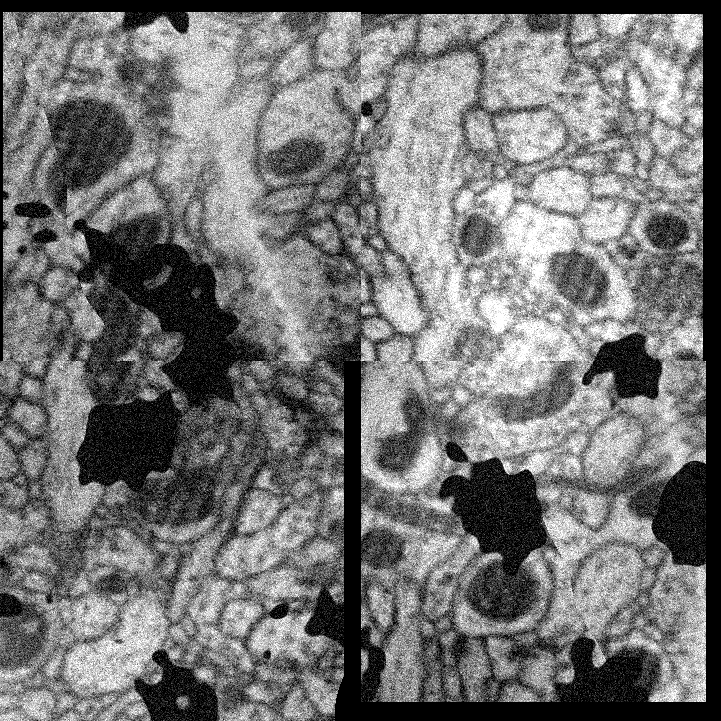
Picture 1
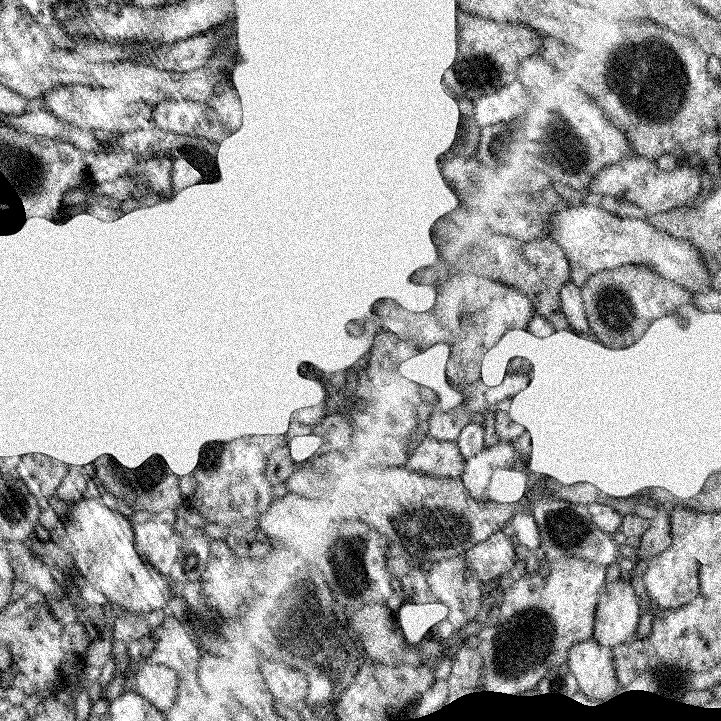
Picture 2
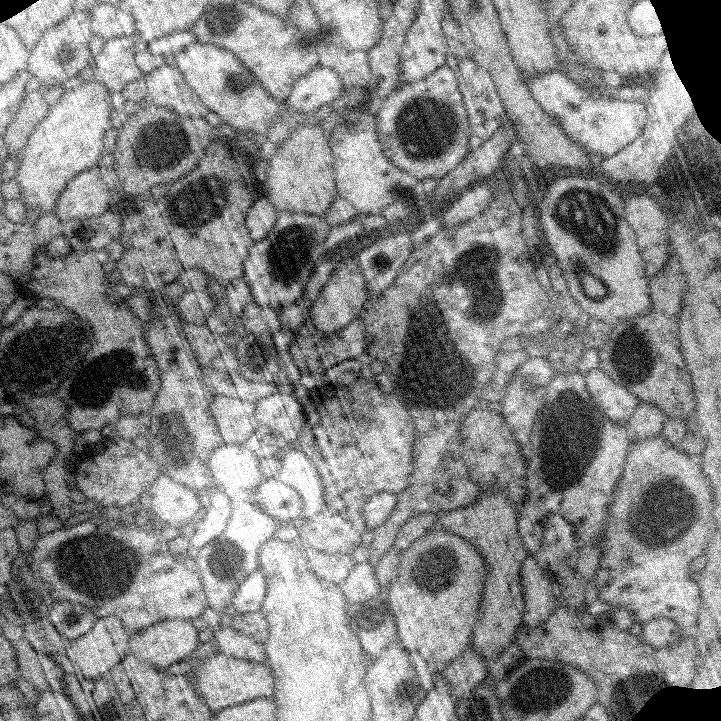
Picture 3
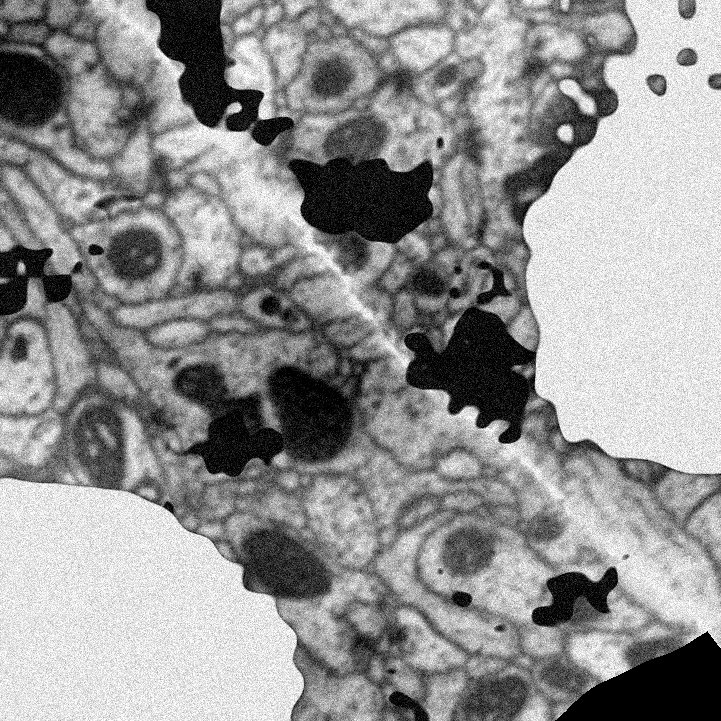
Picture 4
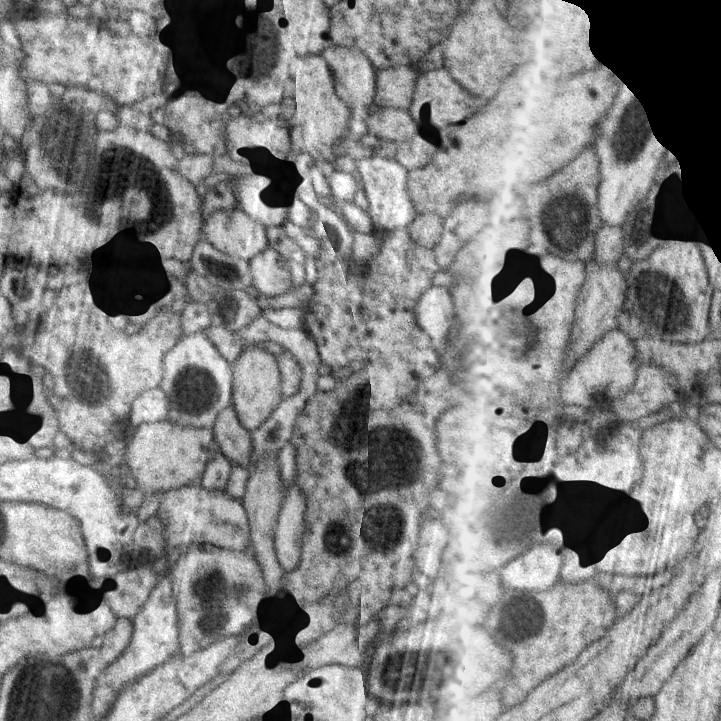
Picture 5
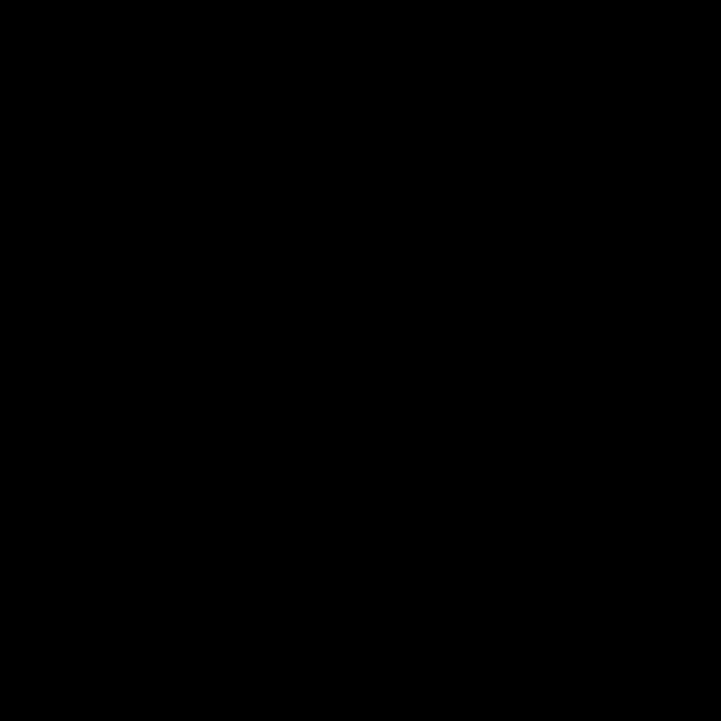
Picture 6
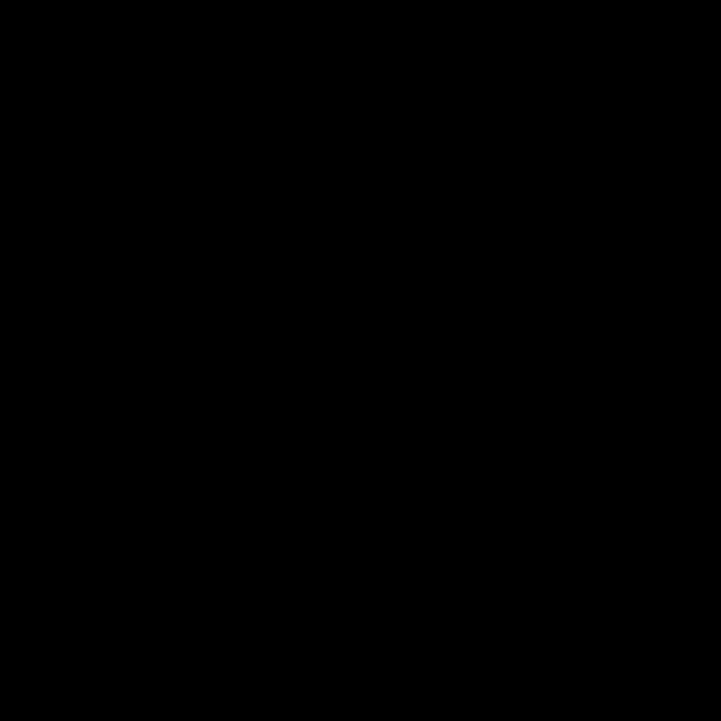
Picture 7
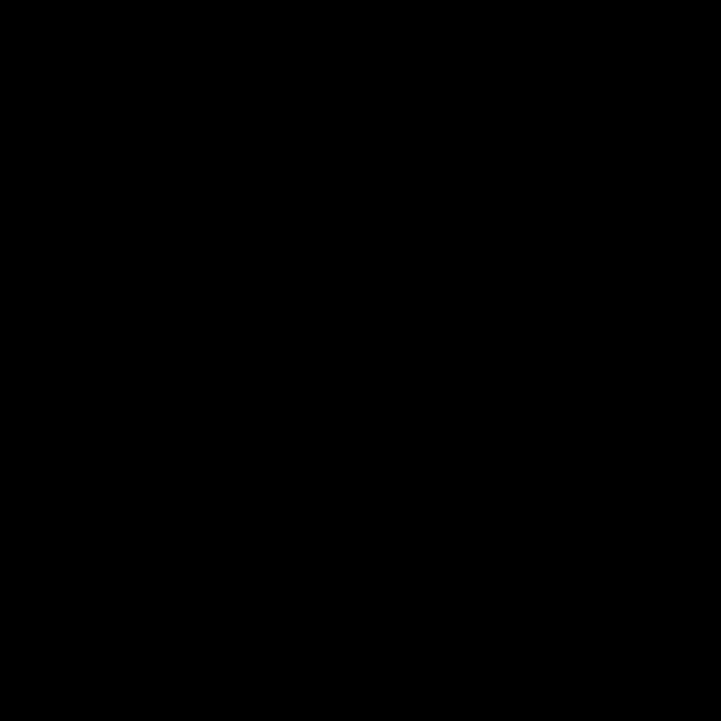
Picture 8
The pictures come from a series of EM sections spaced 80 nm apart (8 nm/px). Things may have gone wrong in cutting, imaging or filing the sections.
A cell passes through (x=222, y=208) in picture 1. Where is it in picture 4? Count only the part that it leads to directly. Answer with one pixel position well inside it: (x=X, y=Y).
(x=477, y=633)

